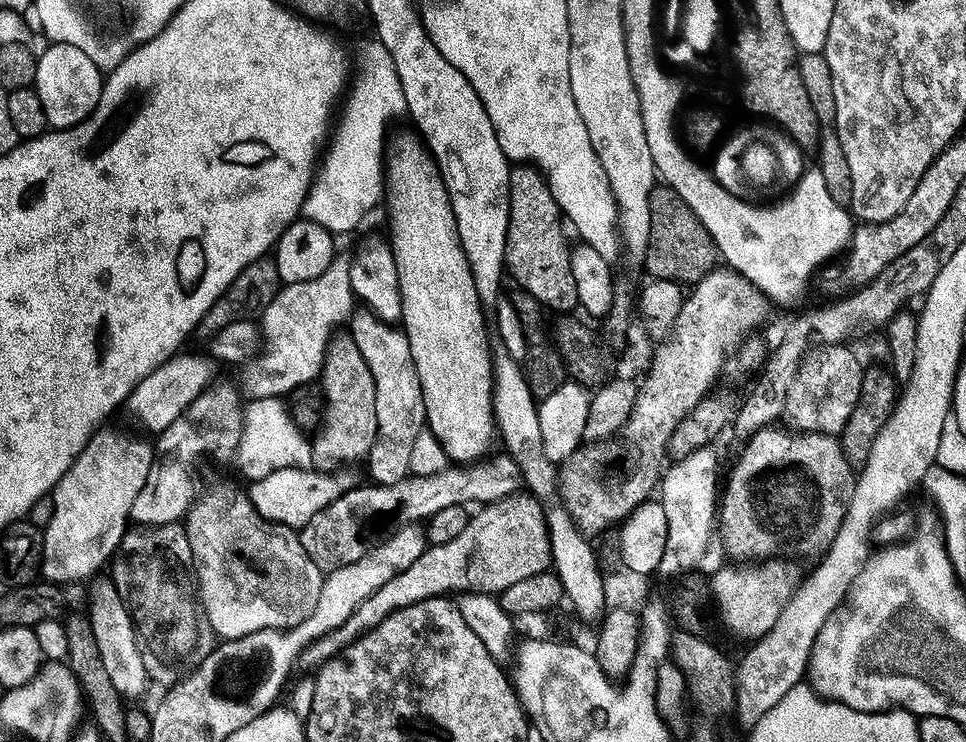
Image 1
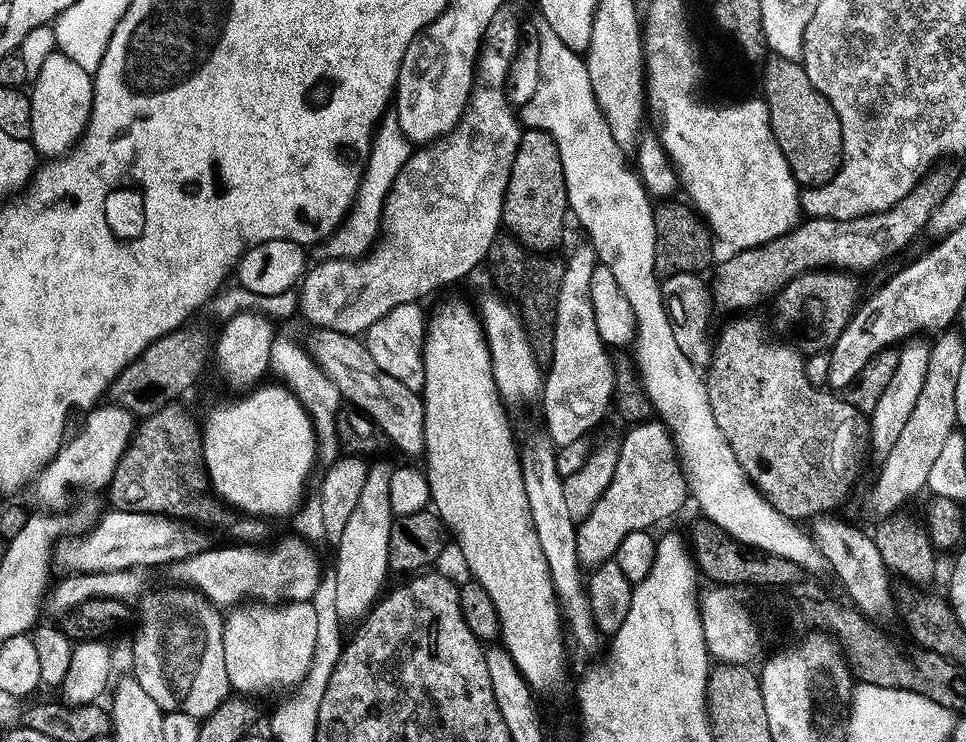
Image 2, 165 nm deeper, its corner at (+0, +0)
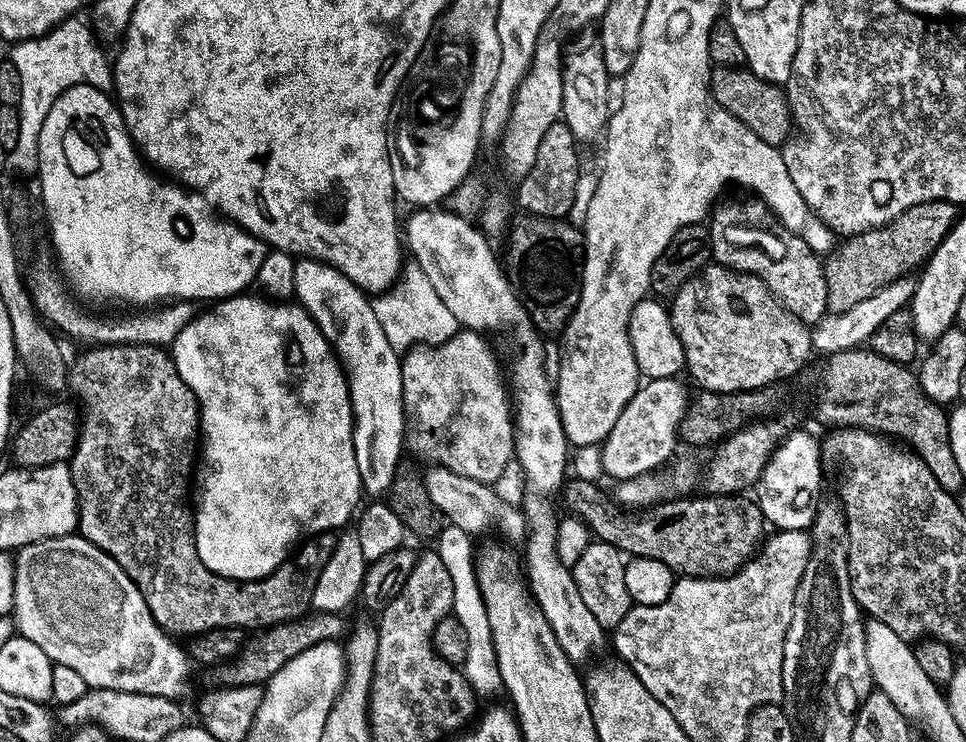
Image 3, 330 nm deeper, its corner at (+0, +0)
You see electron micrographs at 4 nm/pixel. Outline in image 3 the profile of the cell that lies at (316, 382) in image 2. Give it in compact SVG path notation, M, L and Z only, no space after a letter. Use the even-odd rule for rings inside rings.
M300 258L295 261L294 296L318 325L320 332L333 347L333 352L340 361L348 379L348 393L352 408L352 445L355 461L358 467L361 491L370 498L385 495L392 485L393 476L401 463L400 454L404 452L404 434L406 421L404 419L404 399L402 398L401 357L396 349L390 346L386 332L374 313L371 299L359 286L352 283L348 277L337 270L335 265L321 260Z

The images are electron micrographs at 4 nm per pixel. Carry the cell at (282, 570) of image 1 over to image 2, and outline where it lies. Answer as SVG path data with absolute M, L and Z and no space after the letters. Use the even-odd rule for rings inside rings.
M293 600L276 602L271 606L246 607L240 606L229 611L224 622L224 657L231 689L252 696L252 693L268 690L274 685L291 689L302 684L305 674L309 672L310 662L313 661L317 637L317 615L314 606L307 600Z

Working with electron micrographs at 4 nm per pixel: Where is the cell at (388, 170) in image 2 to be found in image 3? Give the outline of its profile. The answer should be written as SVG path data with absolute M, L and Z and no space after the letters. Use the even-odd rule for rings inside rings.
M408 262L400 269L399 279L383 294L377 295L371 301L374 313L386 332L390 346L397 353L403 354L413 346L435 346L454 338L456 332L461 331L458 318L450 314L446 302L438 298L430 278L414 262Z

